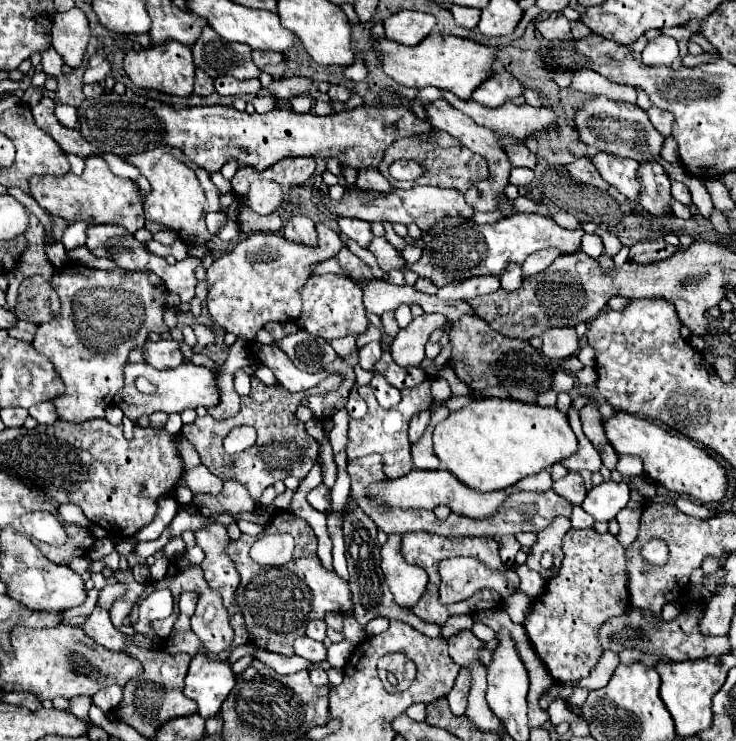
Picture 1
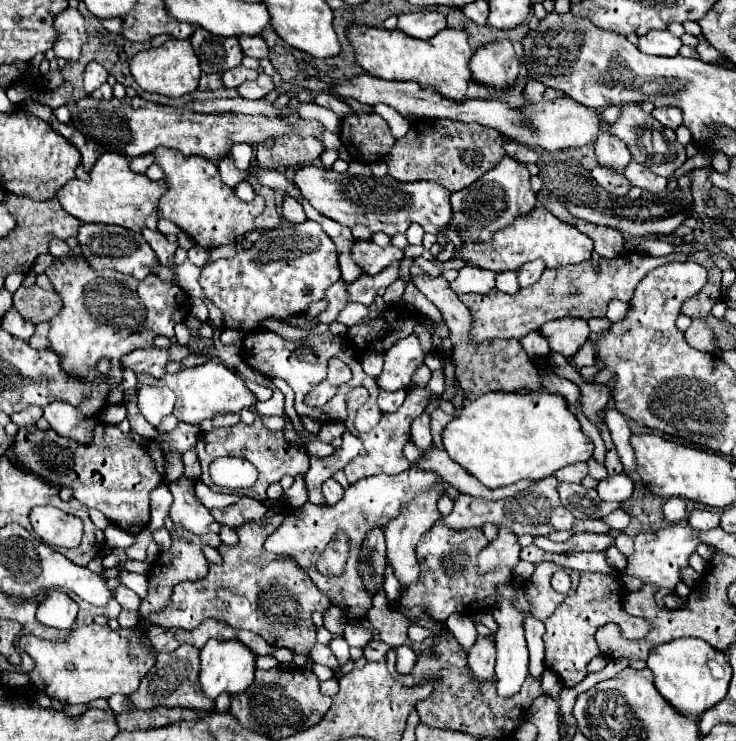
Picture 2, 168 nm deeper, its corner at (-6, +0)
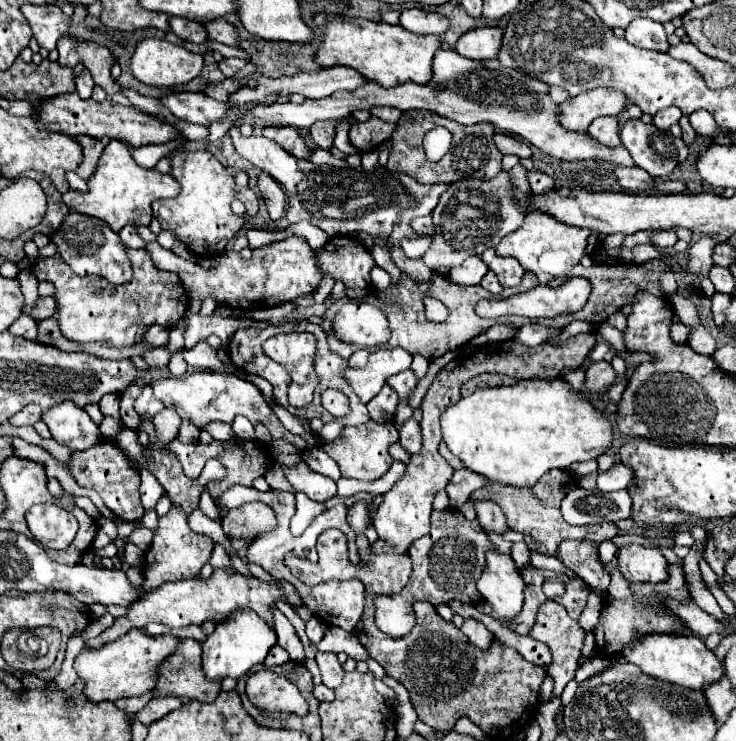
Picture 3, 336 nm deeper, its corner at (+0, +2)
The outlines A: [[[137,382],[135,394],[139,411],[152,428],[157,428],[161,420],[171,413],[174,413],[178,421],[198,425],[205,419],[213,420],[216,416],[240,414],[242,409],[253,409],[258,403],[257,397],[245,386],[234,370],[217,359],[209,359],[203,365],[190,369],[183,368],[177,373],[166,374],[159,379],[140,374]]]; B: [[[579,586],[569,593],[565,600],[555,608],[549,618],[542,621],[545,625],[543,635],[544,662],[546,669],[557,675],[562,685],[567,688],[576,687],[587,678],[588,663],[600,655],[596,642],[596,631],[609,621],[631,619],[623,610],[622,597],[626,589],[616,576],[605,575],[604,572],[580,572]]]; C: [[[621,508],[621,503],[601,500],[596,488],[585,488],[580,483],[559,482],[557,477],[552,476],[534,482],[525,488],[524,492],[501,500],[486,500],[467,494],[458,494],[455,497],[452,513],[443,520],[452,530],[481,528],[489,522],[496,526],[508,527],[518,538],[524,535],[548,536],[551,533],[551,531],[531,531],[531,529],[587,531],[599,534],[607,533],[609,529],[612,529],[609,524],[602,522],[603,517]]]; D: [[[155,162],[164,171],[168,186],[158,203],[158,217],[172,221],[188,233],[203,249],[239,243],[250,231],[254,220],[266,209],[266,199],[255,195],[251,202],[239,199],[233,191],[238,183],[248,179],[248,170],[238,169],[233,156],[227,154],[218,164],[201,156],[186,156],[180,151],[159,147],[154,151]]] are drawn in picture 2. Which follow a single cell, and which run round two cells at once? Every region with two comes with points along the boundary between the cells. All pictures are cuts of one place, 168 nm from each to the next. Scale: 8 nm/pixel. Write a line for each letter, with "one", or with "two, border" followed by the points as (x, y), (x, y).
A: two, border (137, 388), (144, 384), (154, 386), (165, 385), (175, 395), (173, 412)
B: one
C: two, border (560, 482), (557, 485), (557, 492), (561, 503), (566, 508), (578, 519), (601, 520)
D: two, border (218, 164), (217, 168), (220, 178), (232, 188)

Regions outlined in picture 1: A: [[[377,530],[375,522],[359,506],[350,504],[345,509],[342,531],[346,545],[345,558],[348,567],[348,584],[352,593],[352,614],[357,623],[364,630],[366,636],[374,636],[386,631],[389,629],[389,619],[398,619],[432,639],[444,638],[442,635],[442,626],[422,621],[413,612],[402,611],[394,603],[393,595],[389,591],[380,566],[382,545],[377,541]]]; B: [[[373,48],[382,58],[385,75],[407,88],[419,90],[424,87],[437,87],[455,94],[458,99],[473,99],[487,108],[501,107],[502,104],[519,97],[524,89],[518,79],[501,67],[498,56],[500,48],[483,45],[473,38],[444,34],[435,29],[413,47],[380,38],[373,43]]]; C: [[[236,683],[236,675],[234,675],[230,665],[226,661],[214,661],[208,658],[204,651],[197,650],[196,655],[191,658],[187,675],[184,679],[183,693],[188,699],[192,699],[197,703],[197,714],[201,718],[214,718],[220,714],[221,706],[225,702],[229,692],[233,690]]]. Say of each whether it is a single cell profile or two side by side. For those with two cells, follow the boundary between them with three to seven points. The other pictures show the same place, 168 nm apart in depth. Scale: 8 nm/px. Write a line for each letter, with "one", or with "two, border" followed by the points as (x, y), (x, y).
A: two, border (388, 619), (385, 616), (375, 616), (364, 627), (364, 630)
B: two, border (501, 67), (471, 94), (472, 98)
C: one

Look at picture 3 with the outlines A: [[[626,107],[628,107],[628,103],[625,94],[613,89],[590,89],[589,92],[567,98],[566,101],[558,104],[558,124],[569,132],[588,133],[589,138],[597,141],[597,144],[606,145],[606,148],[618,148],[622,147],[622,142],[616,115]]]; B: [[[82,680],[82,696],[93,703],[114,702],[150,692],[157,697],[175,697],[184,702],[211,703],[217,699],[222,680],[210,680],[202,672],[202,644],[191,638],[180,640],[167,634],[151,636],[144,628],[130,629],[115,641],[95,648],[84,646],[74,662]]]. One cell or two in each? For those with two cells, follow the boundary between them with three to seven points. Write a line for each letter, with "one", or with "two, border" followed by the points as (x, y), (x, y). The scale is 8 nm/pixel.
A: two, border (615, 116), (607, 115), (594, 119), (588, 126), (588, 132)
B: two, border (179, 639), (172, 653), (156, 667), (155, 682), (151, 692)

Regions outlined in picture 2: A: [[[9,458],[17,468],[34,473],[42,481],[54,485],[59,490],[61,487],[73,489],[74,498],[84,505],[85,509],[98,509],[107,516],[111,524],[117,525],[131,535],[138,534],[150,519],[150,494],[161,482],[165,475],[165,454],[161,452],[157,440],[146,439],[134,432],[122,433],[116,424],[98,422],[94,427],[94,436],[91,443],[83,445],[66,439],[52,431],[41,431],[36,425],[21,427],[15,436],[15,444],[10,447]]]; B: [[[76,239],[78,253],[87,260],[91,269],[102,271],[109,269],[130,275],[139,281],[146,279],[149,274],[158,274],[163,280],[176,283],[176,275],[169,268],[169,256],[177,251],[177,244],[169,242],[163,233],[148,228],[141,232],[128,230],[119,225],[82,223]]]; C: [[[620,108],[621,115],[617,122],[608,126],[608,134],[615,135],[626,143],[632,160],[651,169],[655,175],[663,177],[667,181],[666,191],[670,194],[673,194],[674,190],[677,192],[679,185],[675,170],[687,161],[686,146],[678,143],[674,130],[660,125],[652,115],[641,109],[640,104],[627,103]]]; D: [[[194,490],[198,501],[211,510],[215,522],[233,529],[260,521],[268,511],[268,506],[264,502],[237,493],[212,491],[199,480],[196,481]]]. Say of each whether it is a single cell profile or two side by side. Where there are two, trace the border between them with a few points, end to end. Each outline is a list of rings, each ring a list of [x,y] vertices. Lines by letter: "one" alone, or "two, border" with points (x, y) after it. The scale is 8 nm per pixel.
A: one
B: two, border (141, 232), (157, 260), (168, 266)
C: one
D: two, border (242, 496), (232, 504), (211, 510)

